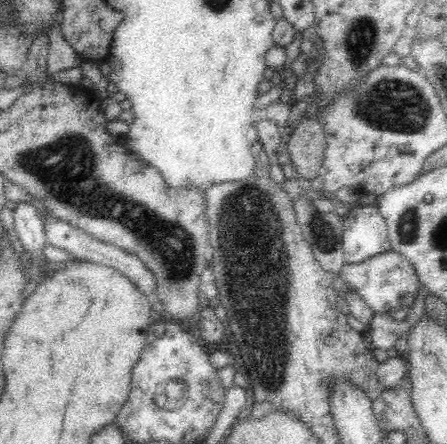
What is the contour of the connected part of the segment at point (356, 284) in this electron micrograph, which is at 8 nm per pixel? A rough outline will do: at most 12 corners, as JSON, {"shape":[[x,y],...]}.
{"shape":[[395,251],[339,276],[372,311],[410,311],[421,286]]}

